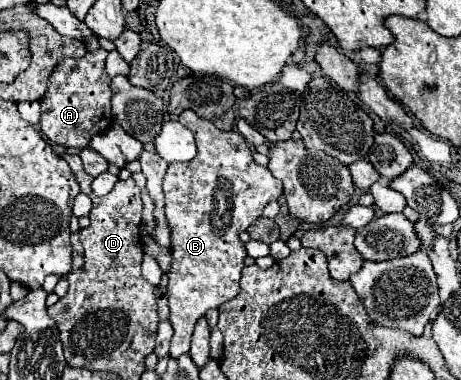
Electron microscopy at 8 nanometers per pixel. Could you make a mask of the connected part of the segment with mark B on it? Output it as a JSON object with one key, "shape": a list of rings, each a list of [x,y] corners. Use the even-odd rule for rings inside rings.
{"shape":[[[183,111],[179,123],[185,125],[197,141],[197,155],[189,163],[169,165],[163,191],[165,191],[165,217],[171,227],[171,271],[169,271],[169,321],[175,329],[171,339],[171,357],[181,357],[189,351],[189,341],[193,327],[207,309],[221,307],[225,301],[233,299],[239,293],[239,279],[243,269],[243,259],[247,257],[245,245],[239,241],[239,231],[247,229],[257,217],[261,217],[265,205],[277,199],[283,193],[281,181],[277,181],[267,167],[261,167],[253,161],[253,153],[247,147],[245,139],[237,131],[221,131],[211,121],[197,117],[193,111]]]}

